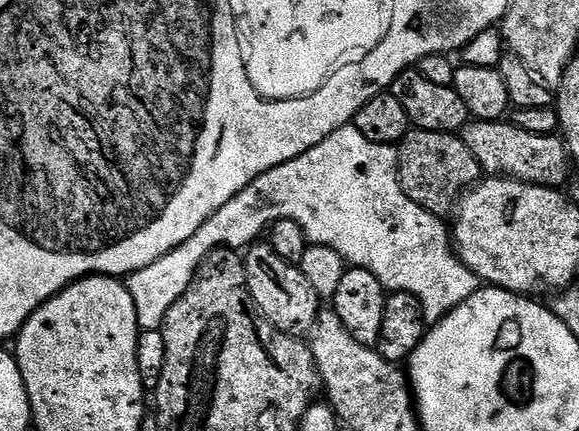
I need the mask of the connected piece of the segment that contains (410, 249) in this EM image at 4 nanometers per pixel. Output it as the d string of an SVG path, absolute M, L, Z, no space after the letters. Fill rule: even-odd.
M348 125L325 137L321 145L313 145L313 149L301 153L301 157L293 157L293 161L285 161L285 165L277 165L258 175L248 187L237 193L237 197L233 197L233 201L221 205L221 209L217 209L217 213L213 213L213 217L209 217L209 221L205 221L205 225L201 225L201 229L197 229L189 241L177 245L177 249L165 253L165 257L149 266L126 276L125 282L137 309L139 330L157 331L162 328L169 309L189 289L209 253L218 247L250 248L262 236L259 234L262 231L264 234L269 225L279 219L297 221L311 243L337 249L348 265L369 269L369 273L381 281L388 293L413 293L413 297L421 301L423 316L429 325L441 322L452 309L481 290L480 279L459 260L448 224L446 227L440 216L409 201L405 189L401 189L398 150L389 143L369 141L369 137L364 137L354 125Z

